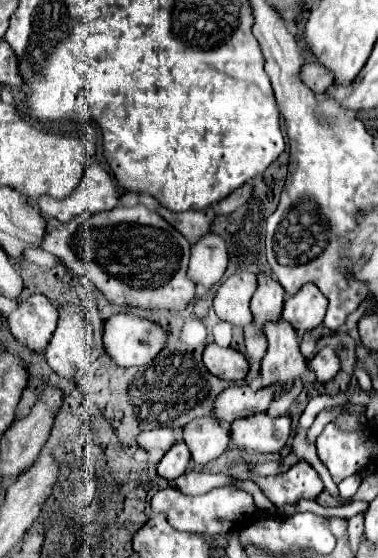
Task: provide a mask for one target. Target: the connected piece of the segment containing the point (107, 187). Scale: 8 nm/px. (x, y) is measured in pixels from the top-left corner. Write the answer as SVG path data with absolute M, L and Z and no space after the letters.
M91 164L85 170L85 178L79 182L73 194L63 200L41 196L37 200L41 216L55 218L59 222L69 222L79 214L97 214L115 208L119 202L119 190L111 178L111 174L99 166Z

